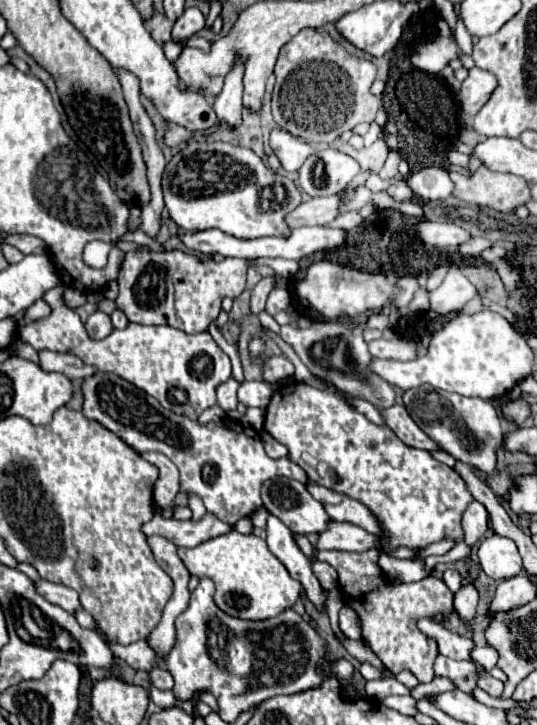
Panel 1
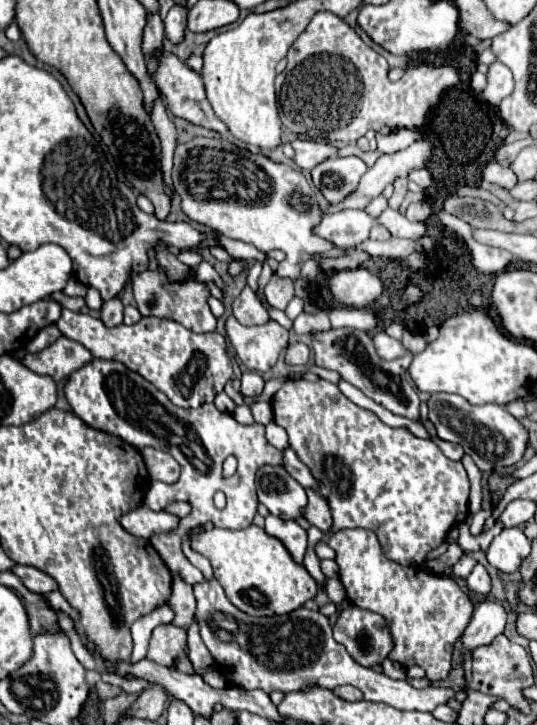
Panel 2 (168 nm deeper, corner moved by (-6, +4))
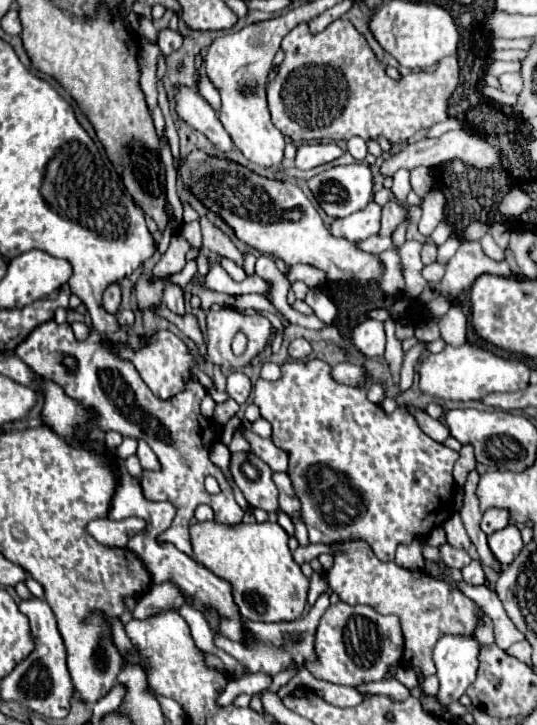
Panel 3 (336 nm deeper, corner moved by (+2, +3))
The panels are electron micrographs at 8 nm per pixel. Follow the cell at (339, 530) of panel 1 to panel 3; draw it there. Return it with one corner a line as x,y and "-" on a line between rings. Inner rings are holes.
275,472
273,474
273,482
277,486
277,492
279,492
279,508
289,514
289,516
299,516
299,500
293,492
293,486
291,486
291,480
285,472

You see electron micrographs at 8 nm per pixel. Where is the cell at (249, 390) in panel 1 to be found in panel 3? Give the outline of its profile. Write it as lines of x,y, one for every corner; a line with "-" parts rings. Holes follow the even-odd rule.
233,372
227,376
227,394
237,404
245,404
251,392
251,382
243,372

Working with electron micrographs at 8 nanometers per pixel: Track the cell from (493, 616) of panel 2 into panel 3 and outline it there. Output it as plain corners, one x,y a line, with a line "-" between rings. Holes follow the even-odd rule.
443,636
433,650
433,662
437,666
437,678
441,682
437,698
443,704
459,700
477,676
477,640
461,636

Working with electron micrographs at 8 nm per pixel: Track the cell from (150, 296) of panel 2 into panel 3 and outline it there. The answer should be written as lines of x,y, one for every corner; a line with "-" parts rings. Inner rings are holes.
161,306
161,308
157,310
157,316
167,318
167,320
173,322
173,324
175,324
175,326
185,334
185,336
189,336
189,338
193,340
193,344
197,346
199,356
201,356
203,360
207,360
207,346
205,346
205,340
203,340
203,334
201,334
199,326
197,326
197,318
195,318
195,316
191,316
191,314
177,316
177,314
169,312
165,306

